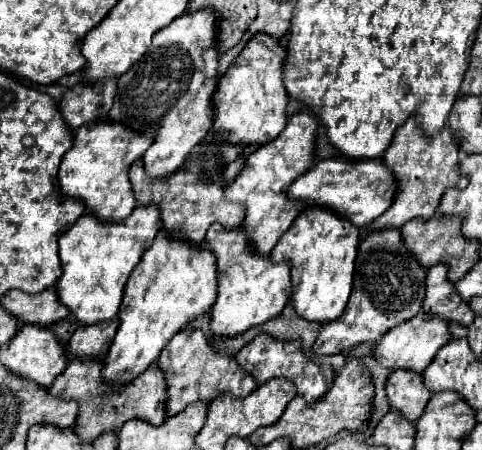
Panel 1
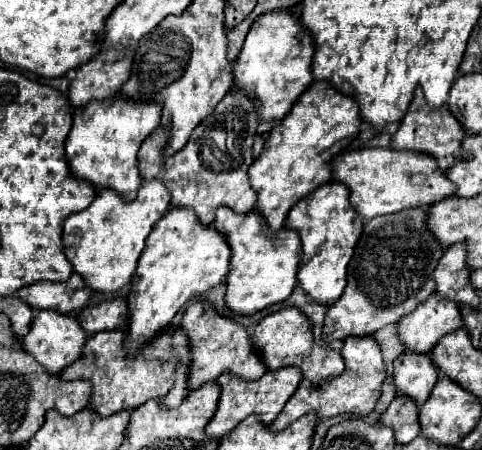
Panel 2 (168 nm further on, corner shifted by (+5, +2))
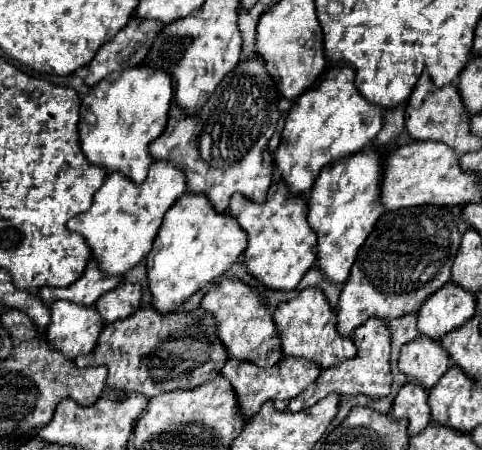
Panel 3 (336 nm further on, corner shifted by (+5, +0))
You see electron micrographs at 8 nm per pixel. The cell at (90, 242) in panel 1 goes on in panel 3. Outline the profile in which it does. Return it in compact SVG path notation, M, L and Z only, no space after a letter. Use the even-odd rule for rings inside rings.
M154 161L142 185L134 185L130 179L126 179L126 175L114 171L94 193L92 207L86 213L70 219L68 229L86 237L86 243L92 249L92 257L100 263L100 269L106 275L124 275L150 253L164 213L184 191L186 175L170 161Z

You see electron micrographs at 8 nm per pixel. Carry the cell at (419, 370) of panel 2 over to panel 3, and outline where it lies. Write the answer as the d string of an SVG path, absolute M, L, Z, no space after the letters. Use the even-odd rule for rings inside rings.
M420 335L402 347L398 365L408 377L422 381L422 385L430 389L448 371L452 361L440 341Z

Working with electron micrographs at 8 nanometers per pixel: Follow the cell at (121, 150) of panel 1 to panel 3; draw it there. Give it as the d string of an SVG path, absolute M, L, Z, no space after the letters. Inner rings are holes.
M138 65L122 73L106 75L106 79L90 89L80 107L80 145L88 161L108 171L122 171L140 185L152 165L148 145L166 129L172 95L172 79L166 71Z

